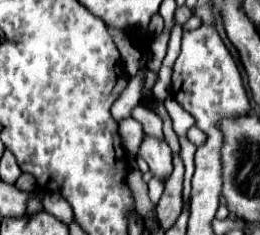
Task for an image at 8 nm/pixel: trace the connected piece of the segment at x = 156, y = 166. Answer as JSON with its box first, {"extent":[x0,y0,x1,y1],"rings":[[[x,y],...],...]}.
{"extent":[137,133,173,177],"rings":[[[145,133],[137,153],[141,153],[141,157],[147,161],[149,169],[153,171],[155,177],[169,177],[171,175],[171,171],[173,171],[171,147],[167,145],[167,141],[163,137],[153,137],[153,135]]]}

